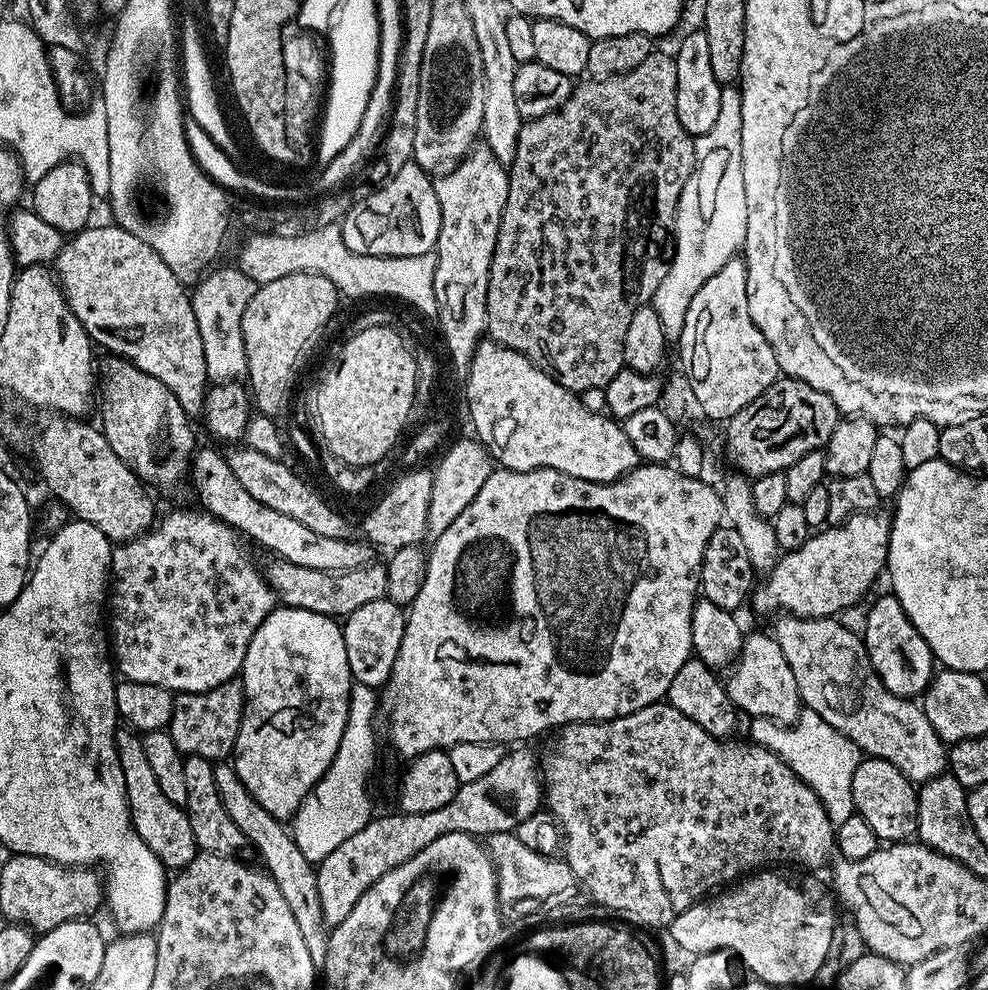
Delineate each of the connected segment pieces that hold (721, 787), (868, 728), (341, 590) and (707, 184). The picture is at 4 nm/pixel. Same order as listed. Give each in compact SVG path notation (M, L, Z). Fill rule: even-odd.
M657 702L650 706L642 706L642 710L634 710L634 714L626 714L625 716L616 716L612 720L597 720L595 722L573 722L563 725L551 737L552 741L548 744L548 757L542 760L542 796L546 801L547 811L552 813L552 817L556 819L562 833L562 859L568 863L570 870L574 870L576 880L580 883L581 889L585 893L588 892L601 904L604 908L609 908L612 912L617 912L620 916L625 916L629 920L627 923L641 924L644 928L664 928L667 929L674 922L674 918L678 918L678 914L682 914L684 910L690 910L690 906L699 904L709 894L715 893L717 890L723 889L725 886L731 885L733 882L739 881L741 878L747 877L749 874L755 873L757 870L767 869L769 866L784 866L780 864L801 864L801 869L816 870L812 868L820 868L828 860L828 855L834 852L834 826L830 822L830 818L826 814L826 810L822 806L822 802L811 786L806 782L802 782L802 778L798 778L794 774L794 770L790 770L790 766L786 766L786 762L782 762L782 758L778 758L778 754L771 752L769 748L763 748L762 745L755 742L747 742L748 744L735 744L732 738L717 738L706 734L706 730L702 730L702 726L698 726L698 722L690 722L690 718L686 718L686 714L682 714L682 710L674 710L674 706L667 702Z
M781 615L774 629L778 646L782 646L782 654L786 654L786 662L790 662L790 670L794 674L794 682L798 682L800 703L805 709L818 714L834 730L838 730L850 742L859 746L865 757L874 760L885 760L898 770L913 785L925 784L930 778L945 775L948 767L946 745L930 726L930 718L926 718L923 707L915 699L899 696L890 690L878 678L874 666L870 662L868 652L864 648L863 639L856 636L836 618L802 618L801 616Z
M277 559L270 572L270 583L276 593L277 601L285 608L314 610L323 616L343 618L354 610L387 597L386 567L383 563L373 562L362 568L345 572L323 572L310 570L306 566L294 566L294 562Z
M736 86L720 89L718 119L706 134L695 137L696 169L680 195L676 211L676 253L666 270L666 278L654 290L651 306L662 318L664 339L679 341L686 310L702 285L726 262L737 259L746 238L746 186L742 182L742 98Z

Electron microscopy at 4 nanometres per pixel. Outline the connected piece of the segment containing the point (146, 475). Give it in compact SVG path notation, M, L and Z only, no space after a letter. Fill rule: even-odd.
M109 355L104 364L104 389L98 392L99 427L114 454L126 462L145 485L176 492L190 480L192 458L197 451L193 421L178 398L158 378L138 370L129 360Z

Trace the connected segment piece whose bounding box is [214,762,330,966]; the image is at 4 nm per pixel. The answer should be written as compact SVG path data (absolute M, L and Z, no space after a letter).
M220 762L215 765L214 782L222 806L226 806L226 814L234 818L234 826L242 830L242 834L253 849L256 847L261 860L259 863L263 865L268 875L274 878L274 882L278 882L278 890L282 890L282 898L286 898L290 910L294 913L294 922L306 941L306 951L310 953L310 958L314 958L316 965L323 965L330 934L324 923L322 902L318 898L318 878L315 867L302 855L302 850L298 850L291 831L281 820L274 814L270 814L270 810L258 806L254 794L246 790L242 778L238 778L235 767L231 763Z

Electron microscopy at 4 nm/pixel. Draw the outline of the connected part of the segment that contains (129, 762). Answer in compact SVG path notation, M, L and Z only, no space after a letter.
M120 726L116 729L116 749L118 762L122 766L122 778L126 782L126 798L132 819L132 829L154 850L154 854L164 863L165 869L184 868L195 856L198 849L194 842L194 830L190 830L190 818L181 805L170 802L158 787L158 781L146 758L144 741L133 729Z

